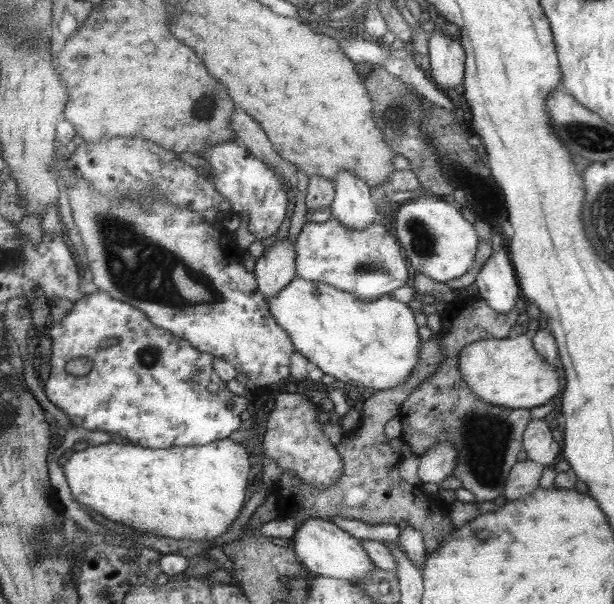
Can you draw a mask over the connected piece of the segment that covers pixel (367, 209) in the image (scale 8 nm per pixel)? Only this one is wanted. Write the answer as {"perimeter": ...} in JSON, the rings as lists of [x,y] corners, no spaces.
{"perimeter":[[[351,171],[338,172],[333,179],[335,195],[329,206],[332,218],[350,229],[366,229],[376,223],[379,213],[370,201],[370,187]]]}

